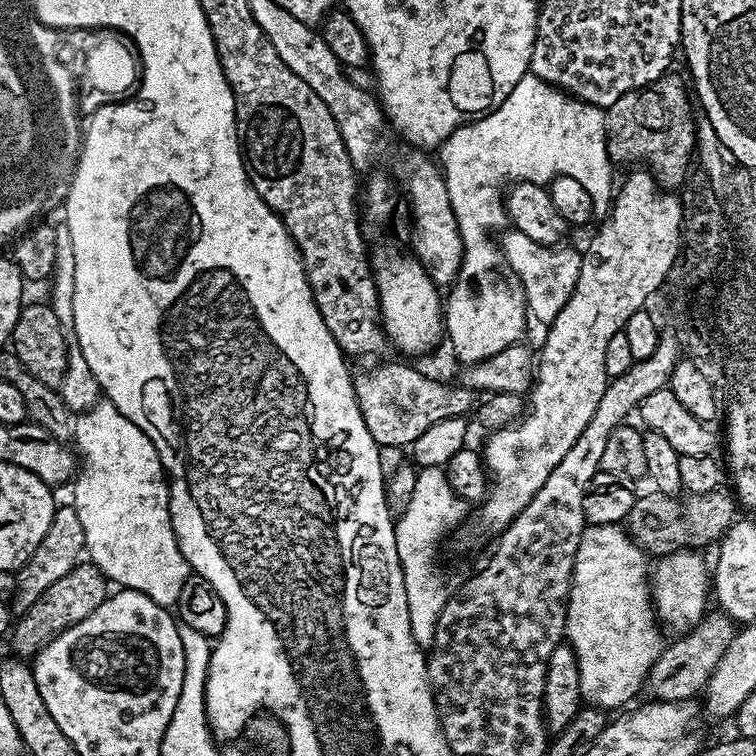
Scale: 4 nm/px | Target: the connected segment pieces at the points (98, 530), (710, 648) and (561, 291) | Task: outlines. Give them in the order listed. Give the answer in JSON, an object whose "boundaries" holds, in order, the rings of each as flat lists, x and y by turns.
{"boundaries":[[[102,398,87,412,76,416,75,447,82,457,82,469,75,477,76,489,71,503,76,509,82,530,86,530,86,556,113,585,138,590,148,598,154,598,163,608,171,609,182,594,182,586,188,580,190,569,172,529,168,509,168,481,164,464,150,438,126,414,118,410,106,398]],[[709,611,698,627,673,639,660,653,648,672,647,691,652,691,656,700,692,700,699,692,701,695,707,689,708,679,714,674,718,662,722,662,722,654,726,654,726,646,730,646,737,631,737,625,727,613]],[[515,230,505,231,504,234,498,240,500,250,504,254,504,261,522,282,531,319,541,320,544,326,551,326,554,318,558,318,562,306,570,302,570,294,574,294,580,273,581,253,572,248,564,248,565,246,533,242,526,238,526,234]]]}

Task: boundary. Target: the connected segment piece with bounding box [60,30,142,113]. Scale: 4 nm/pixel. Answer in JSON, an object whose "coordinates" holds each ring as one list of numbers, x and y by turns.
{"coordinates":[[108,30,101,31,97,36,100,37,89,52,71,52,71,47,68,46,60,51,60,58,72,73,75,87,82,97,83,107,85,104,89,113,97,112,102,106,123,97,127,93,124,91,131,86,132,80,134,84,142,76,142,69,137,63,138,53,134,38,123,34,113,34]]}

